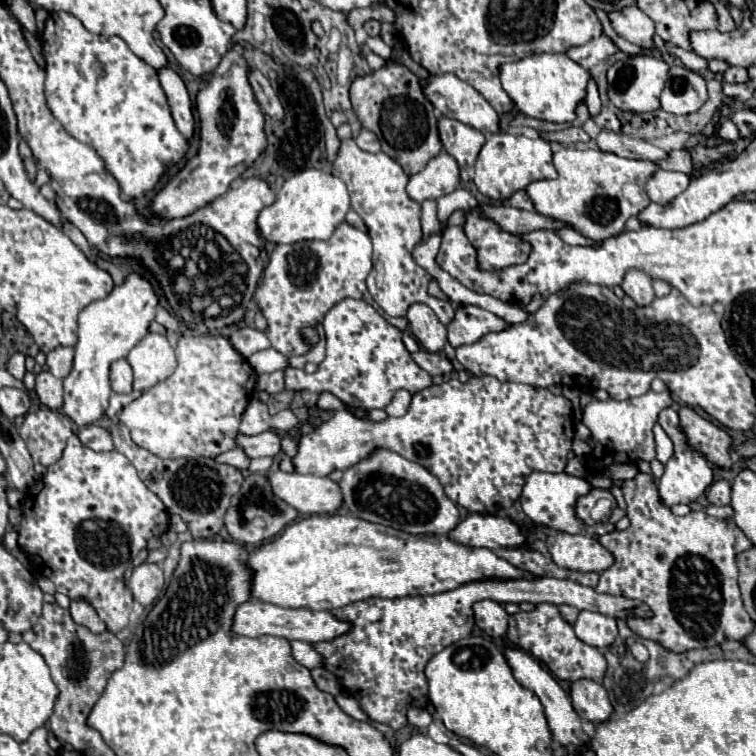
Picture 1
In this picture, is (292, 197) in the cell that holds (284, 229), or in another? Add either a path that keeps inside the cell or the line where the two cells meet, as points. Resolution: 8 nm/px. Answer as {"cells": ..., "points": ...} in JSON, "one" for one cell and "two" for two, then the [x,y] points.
{"cells":"one","points":[[287,202]]}

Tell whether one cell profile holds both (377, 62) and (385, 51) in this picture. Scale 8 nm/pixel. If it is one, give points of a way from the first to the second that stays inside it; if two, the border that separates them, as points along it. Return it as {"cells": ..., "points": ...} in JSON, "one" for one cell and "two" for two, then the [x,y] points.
{"cells":"two","points":[[362,43],[371,52],[381,56],[386,61]]}

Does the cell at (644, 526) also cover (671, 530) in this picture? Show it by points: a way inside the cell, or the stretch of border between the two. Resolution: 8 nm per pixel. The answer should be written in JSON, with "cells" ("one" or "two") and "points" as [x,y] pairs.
{"cells":"one","points":[[658,531]]}

